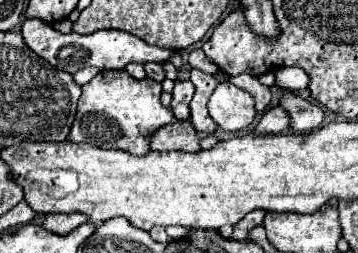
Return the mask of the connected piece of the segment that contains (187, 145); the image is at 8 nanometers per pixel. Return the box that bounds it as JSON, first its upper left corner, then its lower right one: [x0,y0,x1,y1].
[150,119,200,153]

